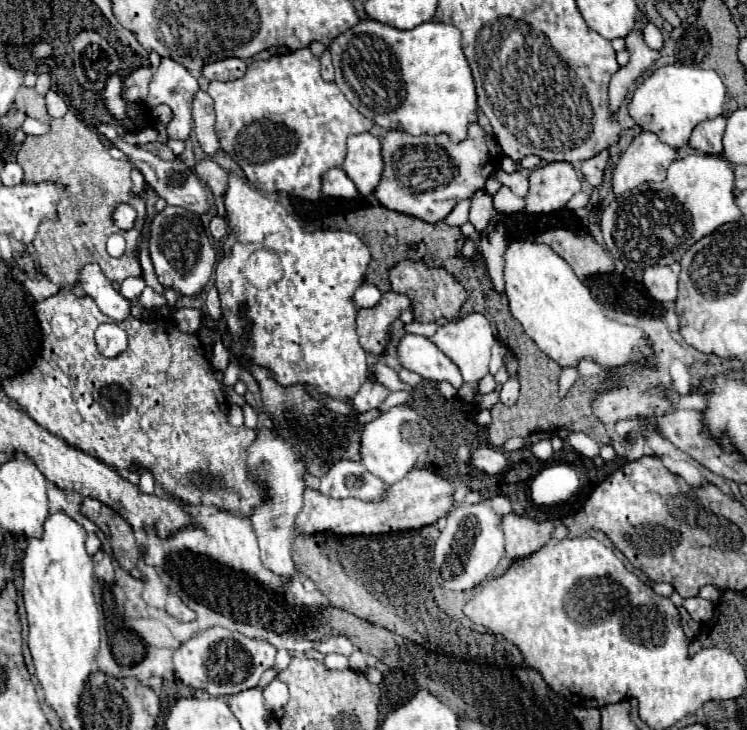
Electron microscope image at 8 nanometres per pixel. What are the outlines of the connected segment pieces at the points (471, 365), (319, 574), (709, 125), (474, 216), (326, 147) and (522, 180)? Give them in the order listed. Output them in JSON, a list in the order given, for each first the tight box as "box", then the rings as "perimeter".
[{"box":[429,314,495,382],"perimeter":[[[469,314],[463,320],[449,322],[447,326],[441,326],[431,338],[429,338],[447,358],[451,358],[457,368],[463,374],[465,382],[477,382],[485,374],[489,374],[489,360],[491,360],[491,346],[495,342],[493,330],[483,314]]]},{"box":[293,524,495,664],"perimeter":[[[435,524],[419,530],[381,536],[297,536],[293,562],[299,572],[315,582],[331,606],[347,610],[375,626],[387,628],[415,644],[453,648],[453,654],[471,656],[477,664],[495,664],[495,634],[475,626],[465,614],[465,592],[447,592],[433,578],[431,556],[439,536]]]},{"box":[689,116,725,154],"perimeter":[[[725,116],[705,120],[695,126],[689,146],[701,154],[721,154],[723,152],[723,144],[721,144],[723,132],[725,132]]]},{"box":[469,190,495,232],"perimeter":[[[481,190],[475,192],[471,212],[469,212],[469,222],[475,226],[475,230],[483,232],[489,226],[493,214],[495,214],[495,210],[493,210],[493,204],[491,204],[491,196],[483,194]]]},{"box":[207,48,373,200],"perimeter":[[[309,48],[251,62],[243,78],[211,82],[207,92],[215,102],[215,128],[221,148],[243,168],[249,182],[267,194],[287,192],[299,198],[317,200],[321,196],[323,172],[341,166],[345,158],[347,136],[369,132],[373,128],[373,122],[359,114],[335,84],[323,82],[319,74],[319,58],[315,58]]]},{"box":[499,172,529,198],"perimeter":[[[523,172],[501,174],[499,178],[501,178],[503,186],[511,188],[511,192],[513,192],[513,194],[517,194],[517,196],[521,196],[521,198],[523,198],[523,196],[527,194],[527,190],[529,190],[529,182],[527,182],[527,176],[525,176]]]}]

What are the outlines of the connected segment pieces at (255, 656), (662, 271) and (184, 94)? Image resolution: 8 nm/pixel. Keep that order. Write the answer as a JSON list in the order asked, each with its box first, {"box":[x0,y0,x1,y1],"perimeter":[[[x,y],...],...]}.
[{"box":[173,626,277,696],"perimeter":[[[215,626],[181,644],[173,656],[173,664],[183,684],[211,696],[229,696],[257,686],[261,674],[275,664],[275,654],[277,650],[269,642],[253,640],[239,632]]]},{"box":[645,262,681,304],"perimeter":[[[675,262],[671,266],[655,266],[645,270],[645,288],[661,304],[677,300],[677,280],[681,266]]]},{"box":[145,58,199,140],"perimeter":[[[171,58],[161,60],[159,68],[151,78],[149,96],[145,104],[147,106],[167,104],[173,110],[173,120],[167,124],[169,138],[187,140],[191,136],[193,132],[191,102],[197,90],[199,90],[199,84],[187,68],[183,68]]]}]

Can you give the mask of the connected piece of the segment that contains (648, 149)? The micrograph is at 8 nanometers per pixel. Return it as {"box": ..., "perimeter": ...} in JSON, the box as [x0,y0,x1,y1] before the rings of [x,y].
{"box":[613,132,677,196],"perimeter":[[[641,132],[621,154],[613,170],[615,196],[637,188],[643,182],[665,180],[667,166],[677,158],[677,150],[663,144],[653,132]]]}

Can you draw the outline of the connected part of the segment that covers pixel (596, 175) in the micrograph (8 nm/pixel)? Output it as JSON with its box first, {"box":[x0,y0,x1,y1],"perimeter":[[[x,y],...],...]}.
{"box":[581,150,609,186],"perimeter":[[[603,150],[603,152],[595,154],[593,158],[581,162],[581,172],[583,172],[585,180],[591,186],[599,186],[601,184],[603,172],[605,172],[605,166],[607,166],[607,160],[609,160],[609,150]]]}

